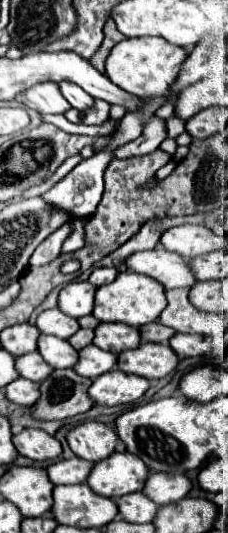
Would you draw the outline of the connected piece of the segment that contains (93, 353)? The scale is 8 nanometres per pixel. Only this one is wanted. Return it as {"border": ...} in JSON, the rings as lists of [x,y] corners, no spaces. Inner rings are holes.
{"border":[[[90,344],[84,350],[80,350],[80,360],[74,366],[74,370],[80,376],[86,376],[86,378],[94,380],[94,378],[110,372],[114,368],[114,364],[116,364],[116,354],[100,350],[98,346]]]}

